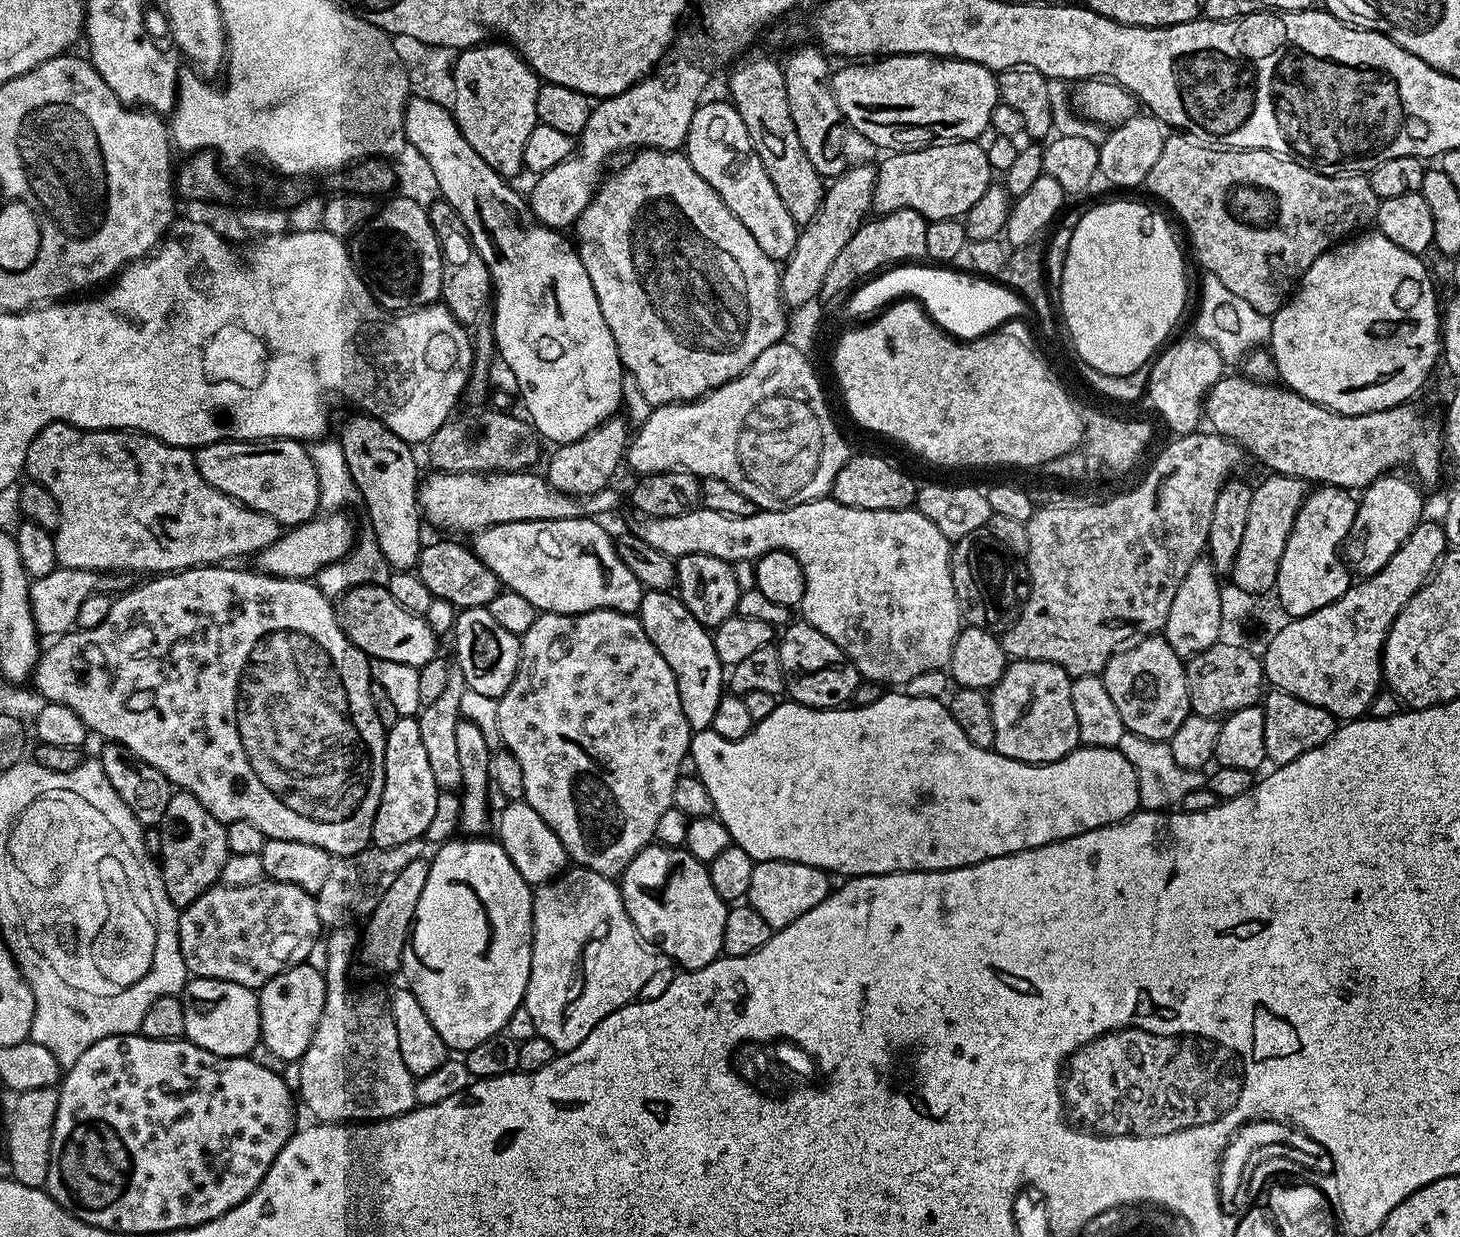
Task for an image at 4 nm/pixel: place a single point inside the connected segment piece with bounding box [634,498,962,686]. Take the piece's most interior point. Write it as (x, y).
(878, 583)

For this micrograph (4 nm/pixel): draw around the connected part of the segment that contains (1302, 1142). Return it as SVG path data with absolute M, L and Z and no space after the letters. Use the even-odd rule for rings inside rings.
M1251 1120L1232 1135L1220 1159L1220 1173L1216 1179L1216 1189L1220 1199L1220 1208L1225 1216L1236 1218L1245 1211L1244 1200L1249 1199L1248 1179L1252 1177L1252 1172L1260 1163L1266 1163L1275 1156L1292 1156L1292 1160L1300 1160L1302 1166L1316 1164L1316 1168L1321 1170L1330 1168L1328 1149L1314 1142L1314 1138L1310 1138L1299 1128L1294 1128L1283 1120Z

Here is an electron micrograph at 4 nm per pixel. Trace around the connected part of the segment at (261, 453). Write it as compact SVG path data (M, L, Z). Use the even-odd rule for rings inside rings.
M219 440L195 449L196 465L210 486L222 490L230 498L245 504L250 510L270 514L282 526L304 524L321 511L318 477L308 448L298 440Z

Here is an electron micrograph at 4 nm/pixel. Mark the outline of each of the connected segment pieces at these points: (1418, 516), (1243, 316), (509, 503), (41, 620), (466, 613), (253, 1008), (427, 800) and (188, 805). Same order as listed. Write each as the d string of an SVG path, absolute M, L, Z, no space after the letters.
M1400 474L1379 476L1373 484L1363 489L1361 496L1364 497L1359 497L1356 517L1346 541L1346 560L1357 577L1378 574L1378 570L1382 570L1382 566L1386 566L1386 562L1398 554L1402 542L1410 538L1414 526L1425 519L1423 494L1406 477L1396 475Z
M1210 275L1203 277L1204 285L1200 288L1200 313L1196 316L1195 335L1201 340L1209 340L1220 351L1226 362L1243 361L1250 352L1267 345L1272 339L1272 321L1267 316L1258 314L1250 302L1242 302L1238 294L1226 290L1218 278Z
M433 471L419 481L418 495L423 519L436 528L449 528L449 533L475 534L506 522L538 522L539 520L569 520L570 518L604 518L620 504L615 487L598 490L592 496L571 496L559 492L543 475L523 472L438 472Z
M59 566L50 574L46 574L46 578L32 580L28 589L30 610L37 633L44 638L59 638L73 631L76 628L78 610L82 608L82 602L86 602L86 598L97 594L119 594L129 587L128 580L129 577L124 574L74 570Z
M466 608L457 611L456 626L454 637L456 636L456 660L455 667L462 670L466 688L470 691L477 691L484 694L499 698L506 694L510 682L514 682L514 674L518 670L520 661L520 637L510 634L510 630L505 630L492 615L488 613L487 608Z
M201 976L189 979L182 993L184 1013L186 1014L186 1030L184 1036L191 1044L202 1046L202 1050L210 1050L214 1056L230 1056L244 1058L251 1053L255 1044L261 1043L260 1035L260 998L253 989L238 986L238 982L222 982L214 978Z
M398 717L394 726L384 733L384 785L378 810L374 814L371 843L378 847L394 847L421 839L433 821L441 791L430 771L417 717Z
M176 790L170 798L170 806L166 806L166 814L158 826L158 832L160 832L160 856L158 852L160 877L166 886L170 902L177 910L182 910L190 906L194 898L206 894L206 890L210 890L218 883L222 866L226 866L226 858L230 854L227 846L227 827L221 820L214 818L214 814L210 814L210 810L206 810L206 806L202 806L202 802L194 798L194 794Z

